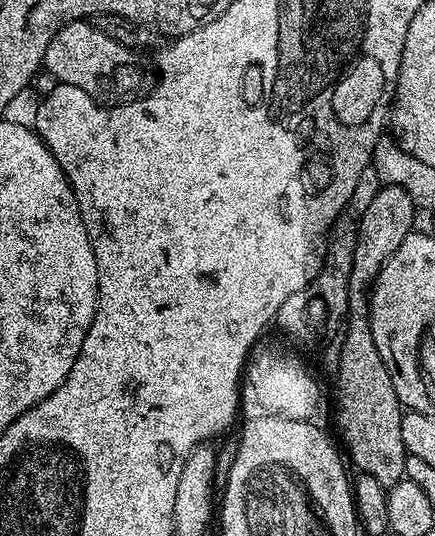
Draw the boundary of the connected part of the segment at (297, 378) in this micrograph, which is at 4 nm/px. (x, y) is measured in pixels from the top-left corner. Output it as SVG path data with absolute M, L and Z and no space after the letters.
M266 339L257 340L253 351L249 352L248 361L244 363L244 371L240 380L240 424L238 435L248 435L248 427L252 423L304 423L304 427L312 427L312 431L320 431L320 435L328 431L330 423L330 405L324 402L324 395L311 373L290 353L276 345L270 345Z

